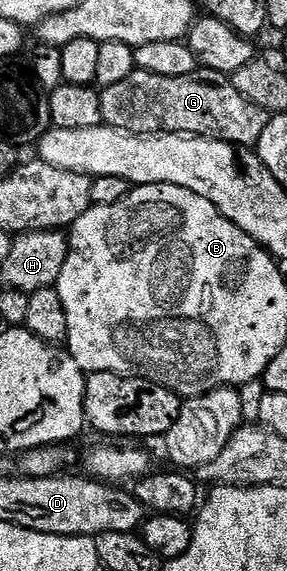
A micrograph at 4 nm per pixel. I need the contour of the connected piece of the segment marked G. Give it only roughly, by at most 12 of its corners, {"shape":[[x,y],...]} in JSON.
{"shape":[[134,71],[103,125],[255,147],[270,115],[231,77]]}

